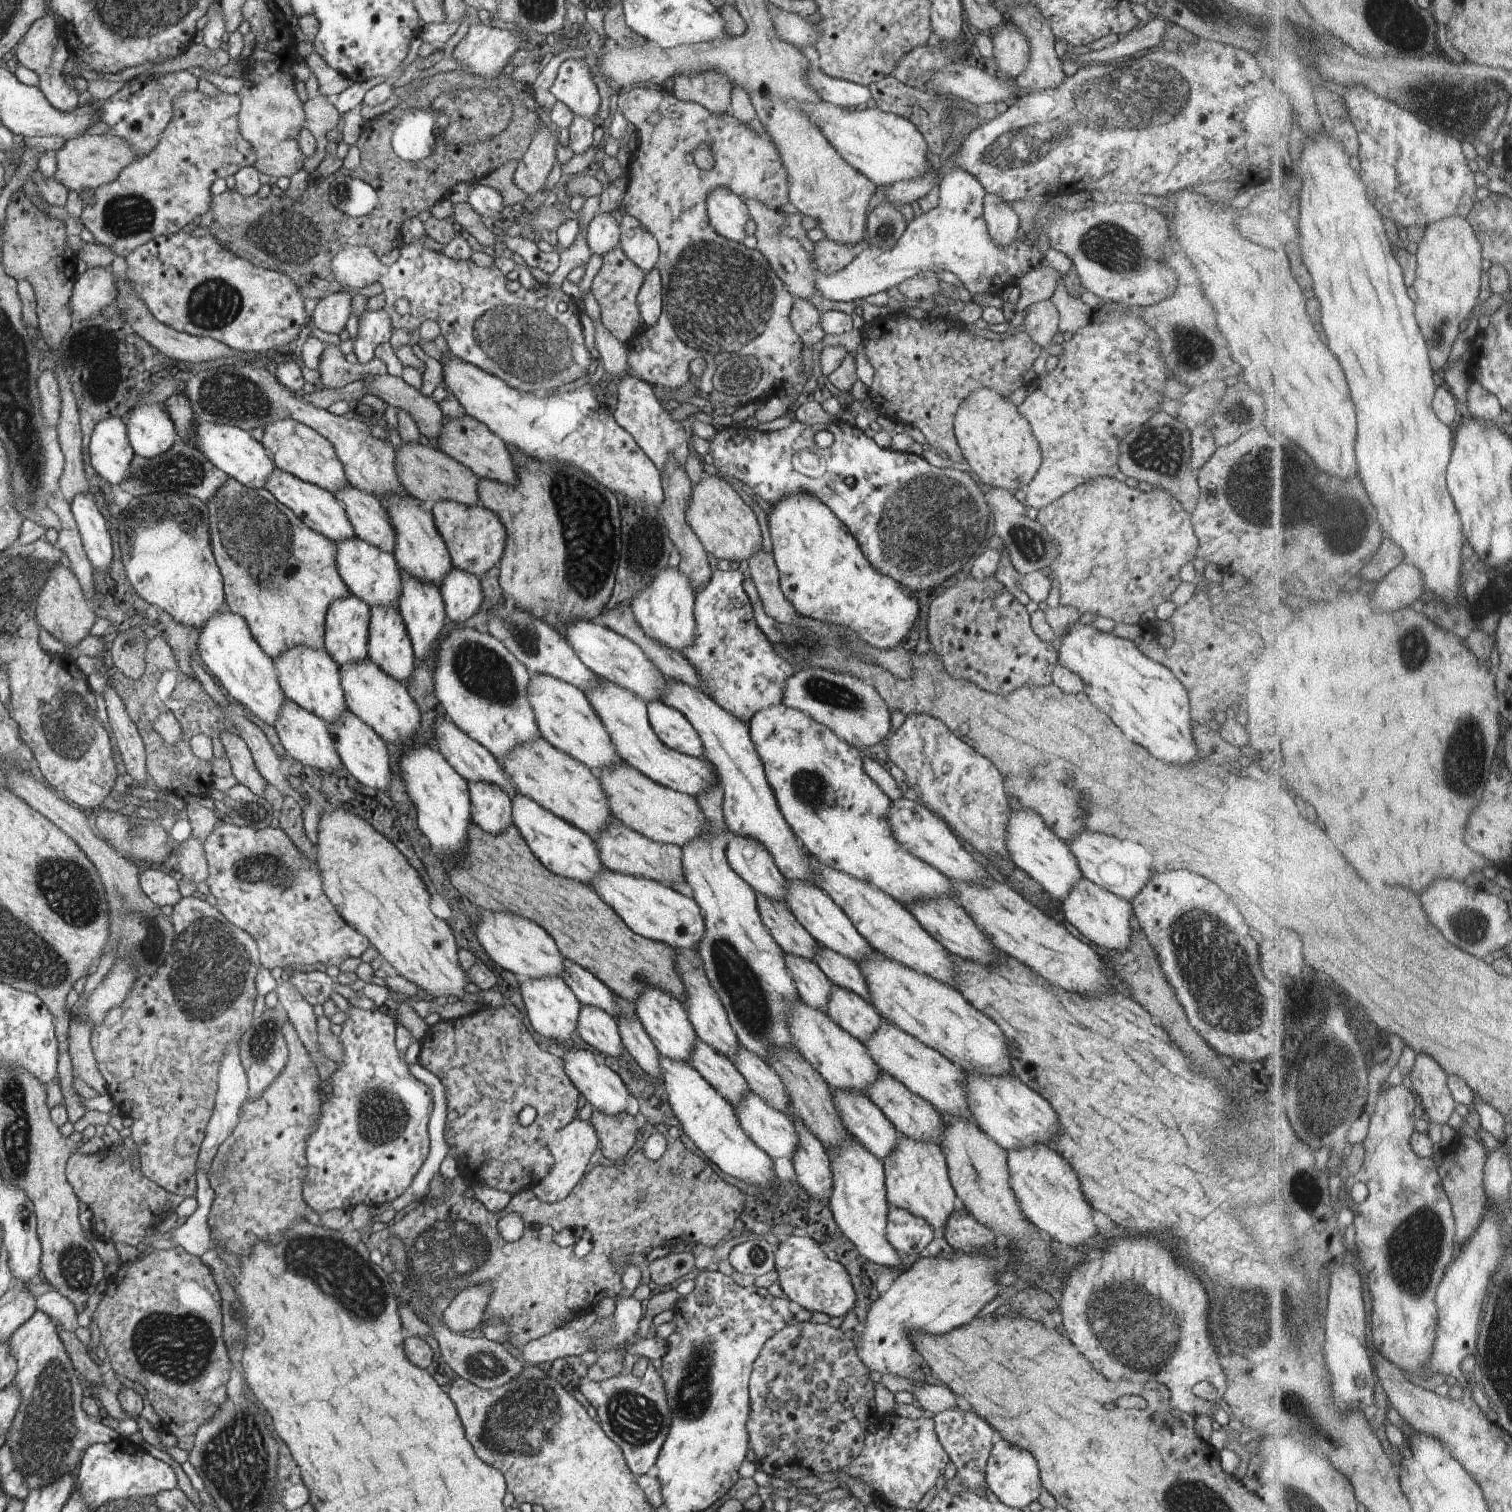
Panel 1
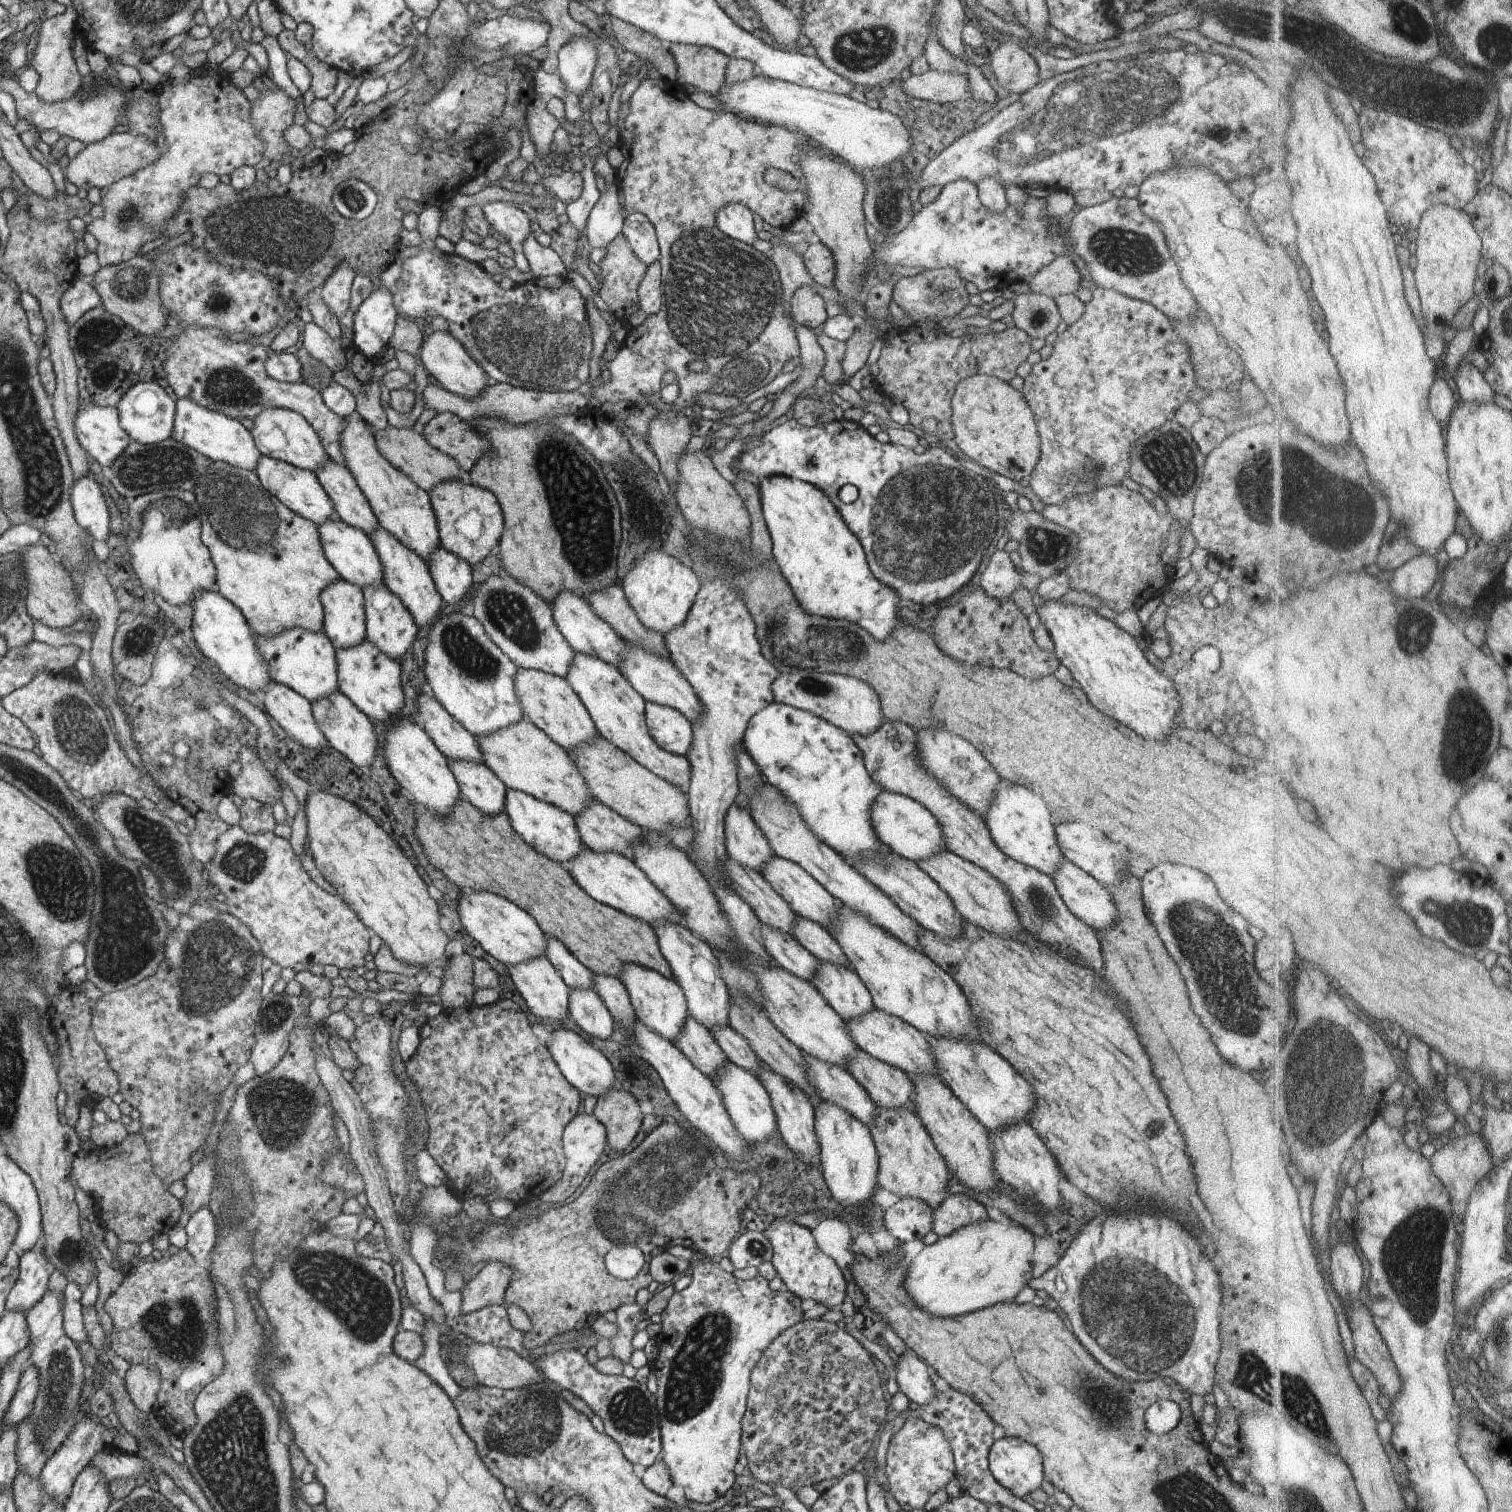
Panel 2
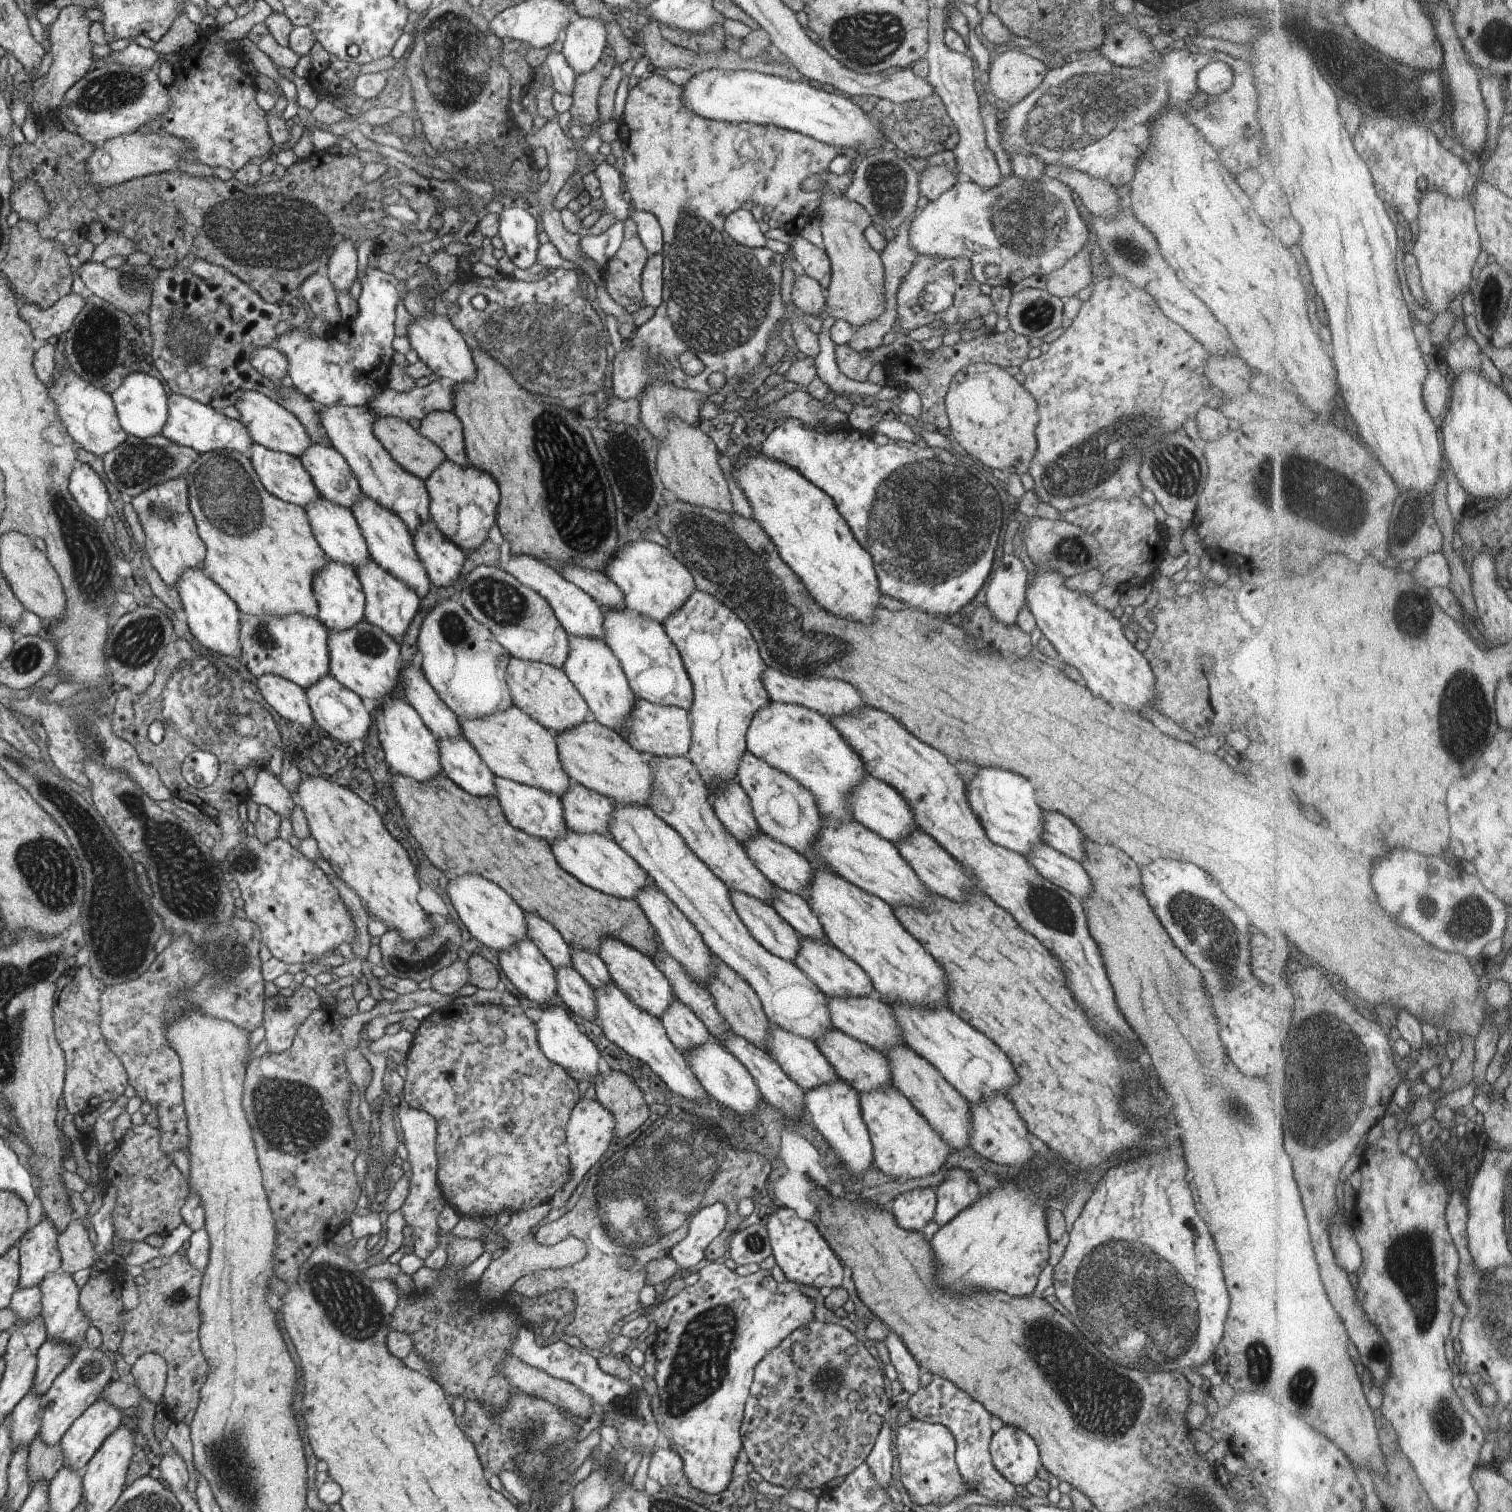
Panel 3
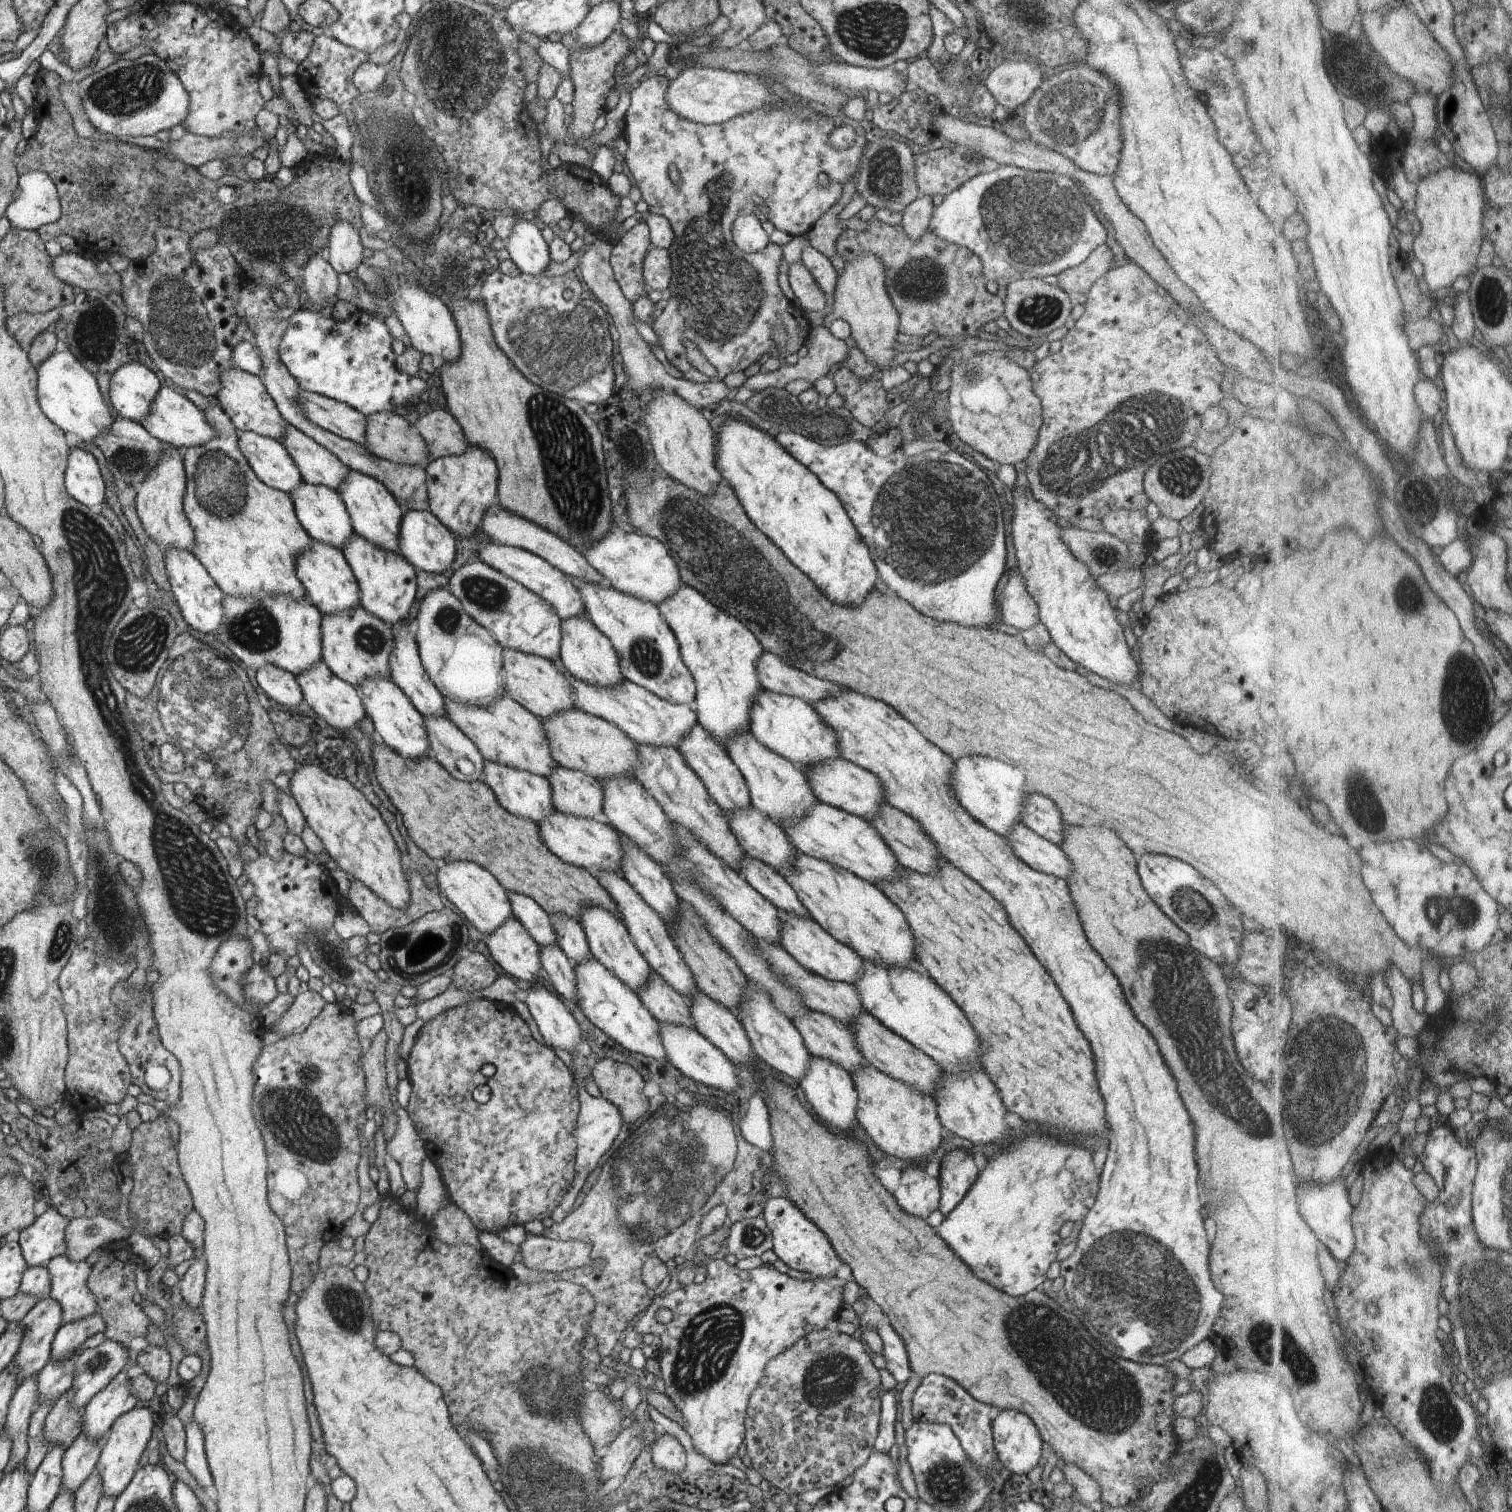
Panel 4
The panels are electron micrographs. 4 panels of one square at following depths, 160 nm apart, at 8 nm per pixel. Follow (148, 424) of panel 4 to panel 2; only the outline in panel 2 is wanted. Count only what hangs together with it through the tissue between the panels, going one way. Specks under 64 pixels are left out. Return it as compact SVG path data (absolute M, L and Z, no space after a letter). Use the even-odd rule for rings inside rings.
M188 397L177 400L177 422L174 423L171 438L196 449L212 461L222 461L244 470L254 471L262 459L253 433L238 419L226 416L223 412L210 410Z

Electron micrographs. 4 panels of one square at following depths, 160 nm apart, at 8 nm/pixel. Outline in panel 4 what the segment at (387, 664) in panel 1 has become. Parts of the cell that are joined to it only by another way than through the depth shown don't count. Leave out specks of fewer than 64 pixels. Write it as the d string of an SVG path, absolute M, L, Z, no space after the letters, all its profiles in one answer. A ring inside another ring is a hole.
M354 532L354 538L340 548L352 566L360 588L360 604L368 612L391 625L406 618L414 598L416 598L416 574L409 561L401 554L387 551Z

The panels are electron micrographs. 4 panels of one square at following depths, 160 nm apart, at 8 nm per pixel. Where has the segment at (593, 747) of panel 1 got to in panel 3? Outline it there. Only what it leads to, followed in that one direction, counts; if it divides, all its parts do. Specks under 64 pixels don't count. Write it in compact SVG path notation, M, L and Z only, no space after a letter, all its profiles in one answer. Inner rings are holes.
M511 657L507 666L507 685L513 705L554 734L578 726L590 718L588 704L561 668Z

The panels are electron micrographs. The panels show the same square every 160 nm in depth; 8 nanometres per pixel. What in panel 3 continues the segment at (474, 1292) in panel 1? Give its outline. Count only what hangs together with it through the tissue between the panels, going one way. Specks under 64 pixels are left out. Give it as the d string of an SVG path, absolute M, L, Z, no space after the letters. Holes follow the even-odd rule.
M544 1203L531 1208L529 1211L511 1214L511 1221L504 1228L508 1241L504 1254L493 1260L481 1276L480 1281L476 1283L477 1291L481 1295L489 1299L505 1296L510 1292L512 1285L524 1275L540 1270L570 1267L574 1263L579 1263L586 1256L587 1246L585 1240L582 1240L581 1237L569 1236L554 1245L543 1245L535 1239L535 1236L531 1233L532 1228L538 1226L550 1214L550 1210L549 1203Z

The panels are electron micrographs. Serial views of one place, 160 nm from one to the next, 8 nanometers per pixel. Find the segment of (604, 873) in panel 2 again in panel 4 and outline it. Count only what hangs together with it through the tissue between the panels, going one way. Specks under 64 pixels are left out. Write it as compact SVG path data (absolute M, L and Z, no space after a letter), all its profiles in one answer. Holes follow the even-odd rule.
M558 809L551 812L538 824L539 833L544 844L560 860L574 866L585 868L590 873L598 871L621 872L621 858L623 850L619 841L619 834L610 824L603 824L595 819L567 815Z

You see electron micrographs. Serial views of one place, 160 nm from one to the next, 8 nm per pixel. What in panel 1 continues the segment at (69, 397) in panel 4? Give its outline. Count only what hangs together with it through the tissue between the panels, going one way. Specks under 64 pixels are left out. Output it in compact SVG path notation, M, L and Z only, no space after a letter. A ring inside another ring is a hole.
M111 416L98 423L93 432L93 438L88 439L85 445L89 448L90 462L93 464L94 470L105 478L108 484L120 484L124 479L129 478L129 474L132 472L132 460L136 453L129 443L128 426L121 417Z

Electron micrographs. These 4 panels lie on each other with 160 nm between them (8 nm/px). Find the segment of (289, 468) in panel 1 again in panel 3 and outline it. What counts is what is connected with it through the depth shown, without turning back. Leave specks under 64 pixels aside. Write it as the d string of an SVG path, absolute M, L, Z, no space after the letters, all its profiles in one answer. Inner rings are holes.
M246 391L242 400L235 406L240 413L239 421L249 429L254 443L261 444L273 451L300 458L314 444L305 426L286 407L278 401L258 391Z

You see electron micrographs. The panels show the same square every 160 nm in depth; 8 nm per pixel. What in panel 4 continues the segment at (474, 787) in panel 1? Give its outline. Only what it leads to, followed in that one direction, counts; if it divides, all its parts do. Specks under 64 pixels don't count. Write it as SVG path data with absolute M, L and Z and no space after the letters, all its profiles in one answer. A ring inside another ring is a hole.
M447 715L425 716L425 724L432 754L455 779L466 782L482 780L485 758Z

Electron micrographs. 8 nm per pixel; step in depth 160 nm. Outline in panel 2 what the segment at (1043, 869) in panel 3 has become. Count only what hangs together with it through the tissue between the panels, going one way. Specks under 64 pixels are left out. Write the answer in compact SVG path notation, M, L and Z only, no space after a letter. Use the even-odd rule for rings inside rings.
M1062 859L1053 872L1052 880L1066 906L1096 932L1115 925L1117 910L1110 889L1101 885L1091 874L1069 860Z

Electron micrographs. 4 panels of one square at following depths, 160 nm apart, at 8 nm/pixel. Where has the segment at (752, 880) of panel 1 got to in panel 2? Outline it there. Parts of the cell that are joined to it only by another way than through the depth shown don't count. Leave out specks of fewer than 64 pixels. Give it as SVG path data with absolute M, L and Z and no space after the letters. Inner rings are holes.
M732 803L725 816L725 845L728 856L740 863L743 867L751 868L761 874L761 868L769 862L773 854L769 842L760 830L760 827L751 817L748 809Z

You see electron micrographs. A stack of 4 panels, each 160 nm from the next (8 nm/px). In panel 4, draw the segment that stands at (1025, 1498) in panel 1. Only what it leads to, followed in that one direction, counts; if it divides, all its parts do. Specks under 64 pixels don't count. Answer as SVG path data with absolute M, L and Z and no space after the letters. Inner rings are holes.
M1002 1409L993 1420L993 1445L997 1452L998 1465L1004 1474L1028 1474L1037 1464L1045 1449L1043 1440L1034 1421L1014 1409Z

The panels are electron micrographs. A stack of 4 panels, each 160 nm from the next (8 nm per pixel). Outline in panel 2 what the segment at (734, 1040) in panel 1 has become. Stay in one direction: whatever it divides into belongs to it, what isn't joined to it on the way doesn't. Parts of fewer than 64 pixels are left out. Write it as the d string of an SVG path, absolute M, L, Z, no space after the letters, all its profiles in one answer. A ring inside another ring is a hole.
M660 921L651 926L657 934L660 950L671 966L673 978L685 994L688 1014L699 1020L710 1032L728 1025L731 998L712 948L684 925Z

